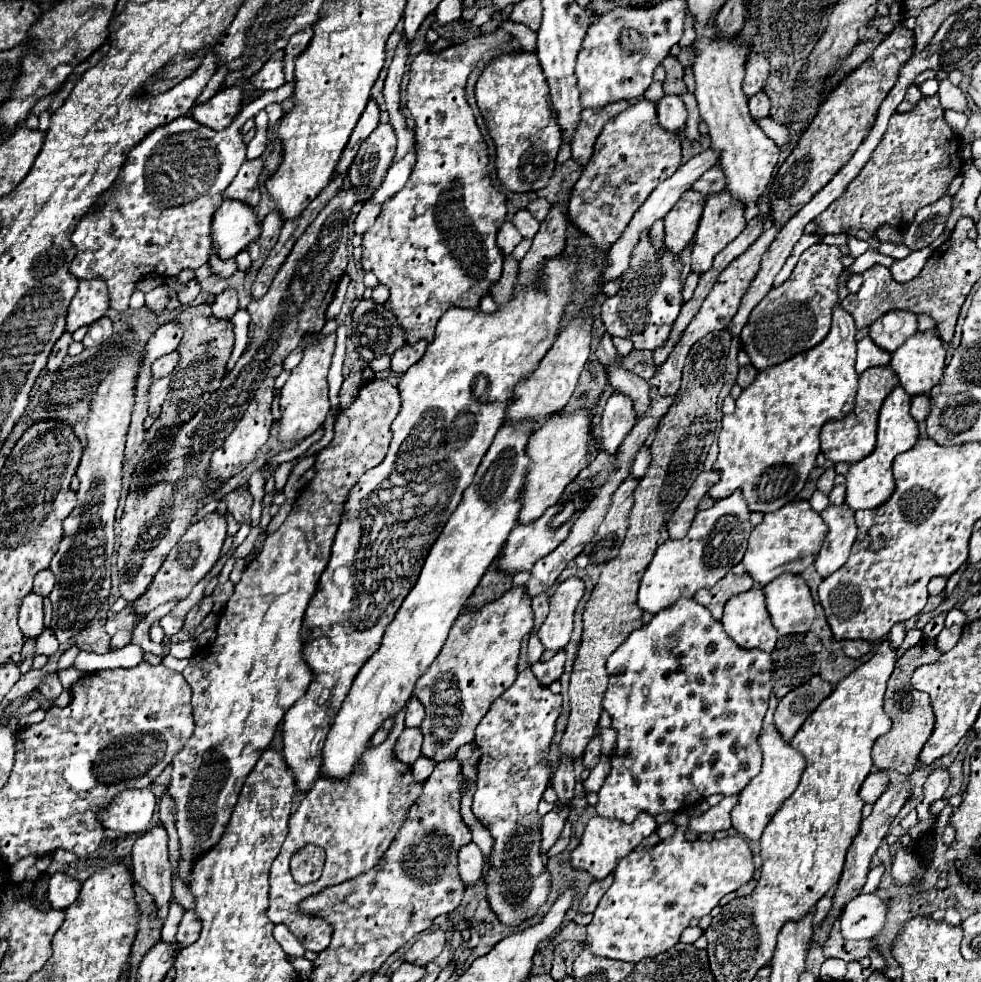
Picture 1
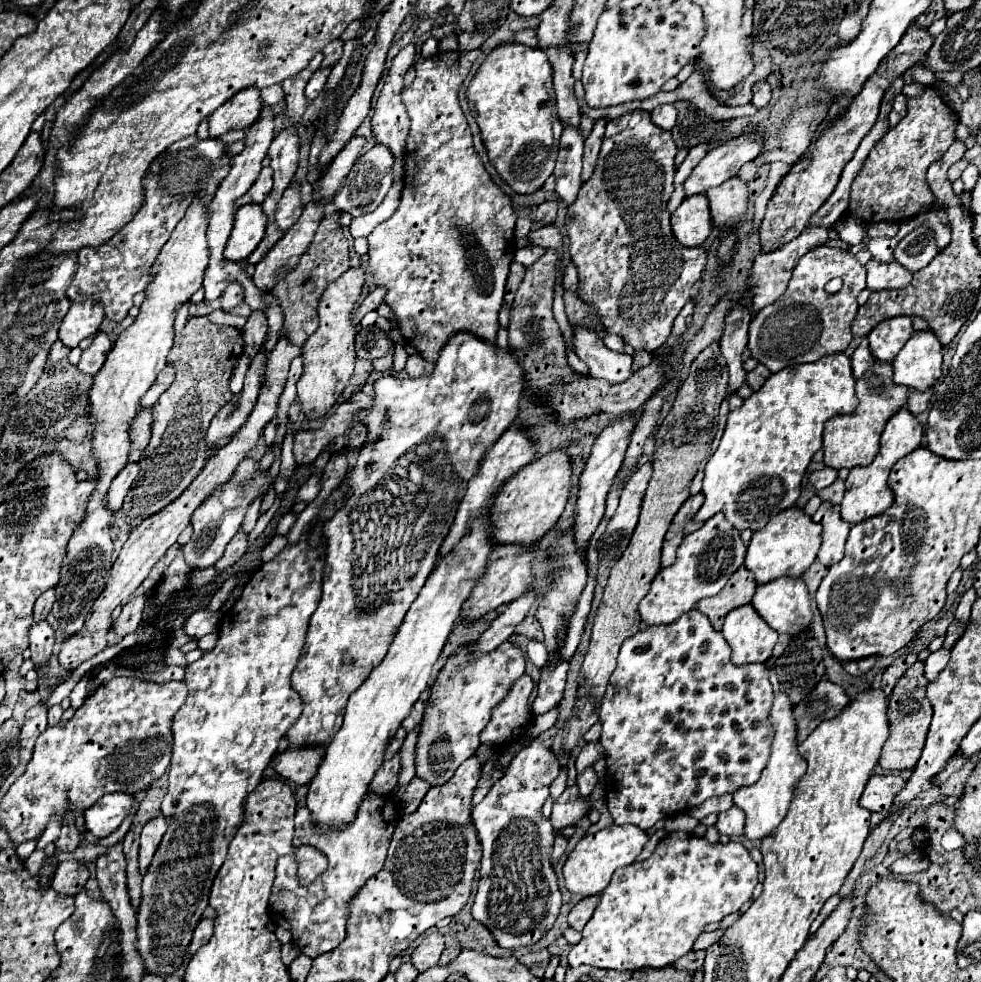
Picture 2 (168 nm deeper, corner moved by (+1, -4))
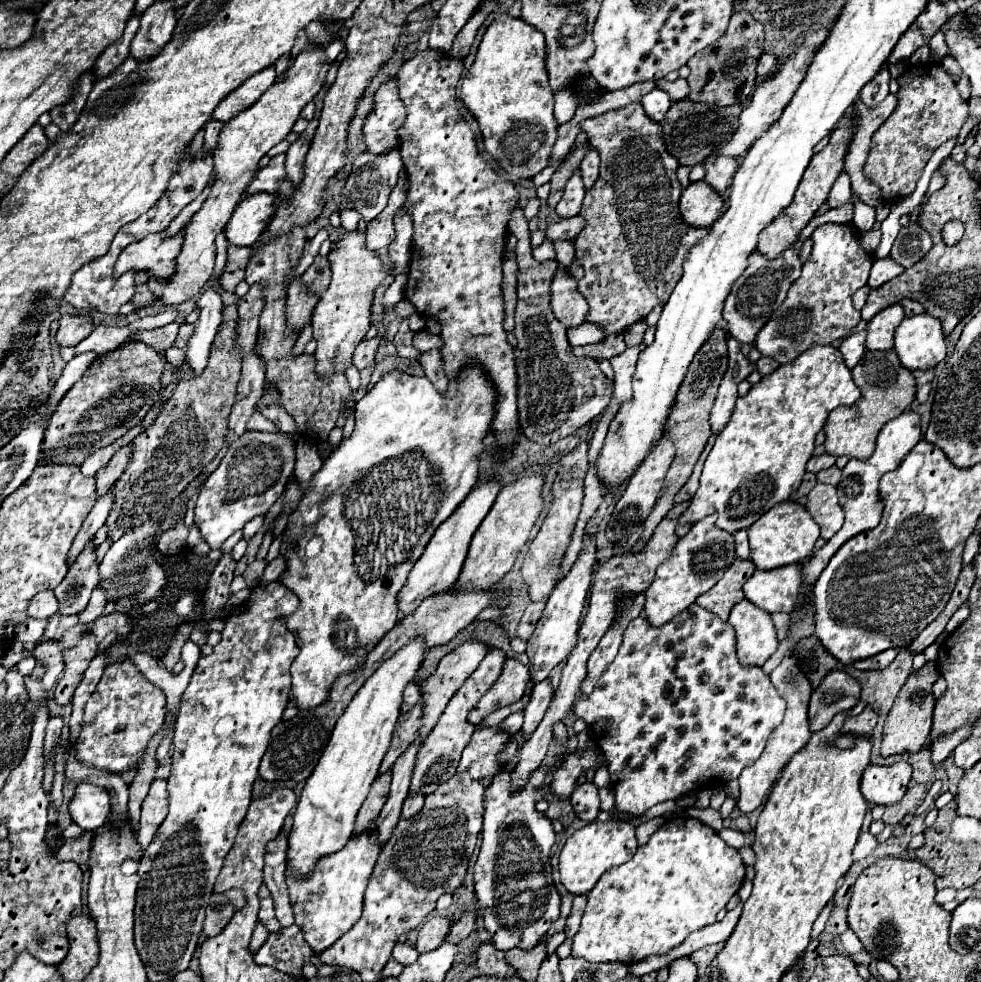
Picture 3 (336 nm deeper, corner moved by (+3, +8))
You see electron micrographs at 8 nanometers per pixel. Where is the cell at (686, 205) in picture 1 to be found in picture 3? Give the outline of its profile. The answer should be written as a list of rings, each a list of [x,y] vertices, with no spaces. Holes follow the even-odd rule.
[[[691,182],[681,192],[679,212],[693,228],[709,228],[723,210],[723,198],[707,182]]]

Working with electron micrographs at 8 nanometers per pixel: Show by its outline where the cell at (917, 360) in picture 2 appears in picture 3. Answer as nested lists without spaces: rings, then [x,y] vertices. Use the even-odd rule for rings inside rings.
[[[931,314],[905,318],[895,332],[893,348],[907,370],[935,368],[947,354],[945,336],[939,320]]]

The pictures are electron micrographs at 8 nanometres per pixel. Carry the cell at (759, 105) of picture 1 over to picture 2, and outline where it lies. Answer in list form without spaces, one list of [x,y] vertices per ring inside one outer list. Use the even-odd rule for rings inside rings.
[[[767,80],[755,84],[753,86],[753,100],[751,100],[753,106],[755,108],[765,108],[769,104],[769,100],[771,100],[771,86],[767,84]]]

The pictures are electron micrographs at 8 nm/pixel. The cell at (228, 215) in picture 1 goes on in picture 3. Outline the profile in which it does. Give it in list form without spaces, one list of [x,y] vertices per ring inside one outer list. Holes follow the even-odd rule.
[[[257,192],[245,196],[225,226],[227,240],[235,246],[253,246],[273,214],[273,194]]]

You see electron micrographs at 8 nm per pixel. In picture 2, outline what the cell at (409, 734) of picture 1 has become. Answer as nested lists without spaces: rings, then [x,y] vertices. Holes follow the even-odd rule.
[[[397,754],[393,760],[385,762],[385,764],[377,770],[373,782],[369,784],[369,792],[371,792],[373,796],[385,796],[385,794],[391,794],[393,788],[397,786],[399,770],[401,770],[401,764],[399,764],[399,754]]]

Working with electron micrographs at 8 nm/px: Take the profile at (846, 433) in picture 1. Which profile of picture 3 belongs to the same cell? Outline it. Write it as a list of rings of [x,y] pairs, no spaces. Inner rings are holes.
[[[893,350],[865,352],[859,364],[851,370],[853,380],[861,390],[861,398],[853,406],[835,408],[825,422],[825,452],[833,456],[869,458],[875,450],[875,440],[885,422],[899,416],[915,400],[915,380],[907,368],[899,364]]]

